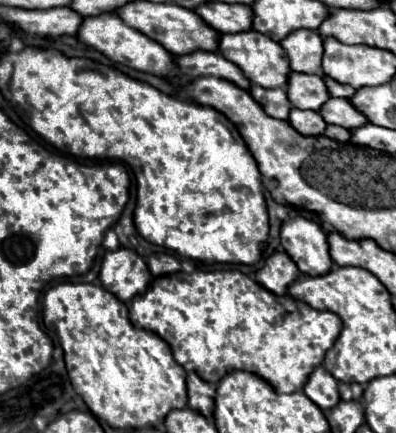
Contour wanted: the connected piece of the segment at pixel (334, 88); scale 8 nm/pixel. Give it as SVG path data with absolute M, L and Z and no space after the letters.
M325 77L325 85L327 85L331 97L345 97L345 99L351 99L351 93L355 93L353 87L349 87L349 85L341 85L341 83L333 81L331 77Z

